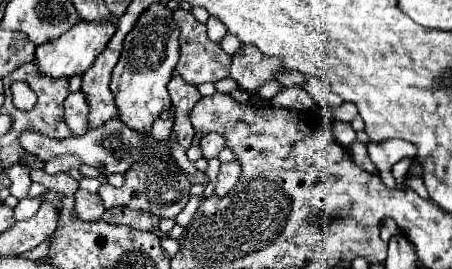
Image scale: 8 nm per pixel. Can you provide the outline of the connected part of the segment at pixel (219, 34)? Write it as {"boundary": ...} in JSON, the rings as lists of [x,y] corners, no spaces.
{"boundary":[[[210,16],[210,18],[208,18],[206,26],[208,26],[208,36],[210,36],[214,42],[220,42],[220,40],[228,34],[226,26],[222,26],[222,22],[220,22],[220,20],[216,20],[214,16]]]}

